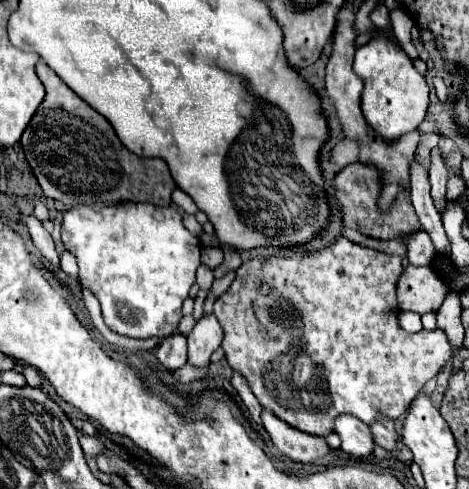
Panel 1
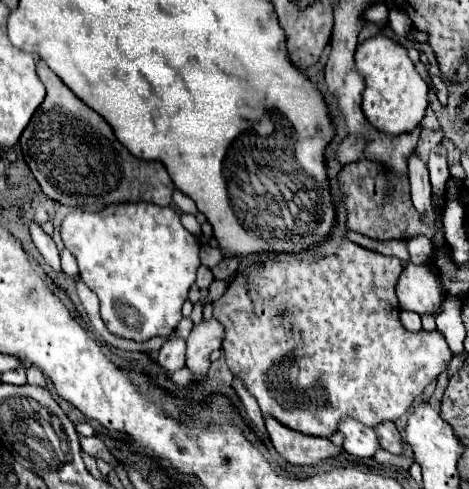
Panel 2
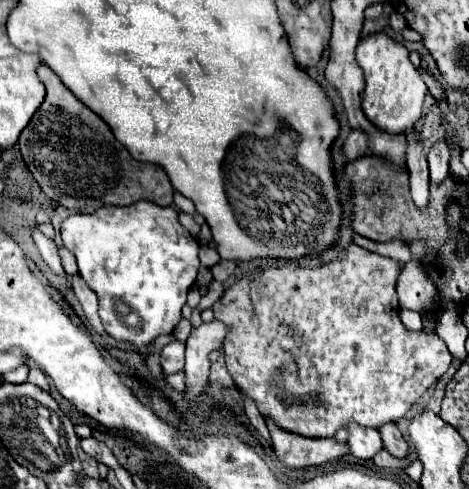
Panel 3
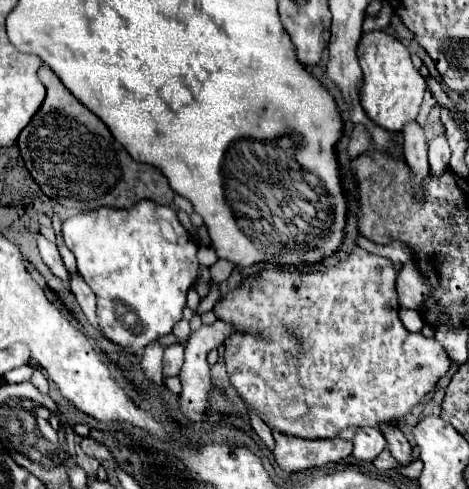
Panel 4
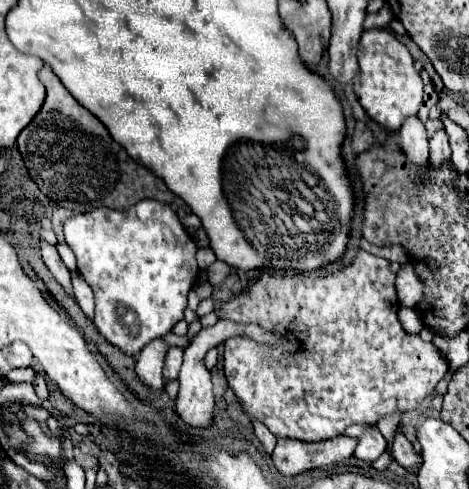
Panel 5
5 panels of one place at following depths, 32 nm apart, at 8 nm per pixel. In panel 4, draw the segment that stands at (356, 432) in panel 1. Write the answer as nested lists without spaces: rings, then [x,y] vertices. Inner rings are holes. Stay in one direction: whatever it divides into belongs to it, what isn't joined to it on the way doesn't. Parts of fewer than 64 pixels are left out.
[[[356,428],[352,442],[354,442],[352,454],[358,460],[374,460],[386,446],[380,428]]]

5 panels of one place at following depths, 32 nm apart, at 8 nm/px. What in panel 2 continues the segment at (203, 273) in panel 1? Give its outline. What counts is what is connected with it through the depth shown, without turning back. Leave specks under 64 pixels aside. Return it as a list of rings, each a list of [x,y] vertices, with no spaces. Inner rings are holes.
[[[201,265],[197,270],[196,282],[195,282],[196,285],[200,289],[208,289],[213,280],[214,277],[212,275],[211,270]]]

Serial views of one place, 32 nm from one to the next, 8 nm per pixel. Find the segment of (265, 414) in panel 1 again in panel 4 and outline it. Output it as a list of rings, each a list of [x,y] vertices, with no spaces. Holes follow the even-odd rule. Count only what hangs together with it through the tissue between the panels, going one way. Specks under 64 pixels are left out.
[[[272,432],[276,446],[274,458],[278,466],[288,472],[306,470],[312,466],[324,466],[328,462],[338,462],[352,452],[350,440],[328,438],[328,440],[300,440],[298,436],[284,436]]]

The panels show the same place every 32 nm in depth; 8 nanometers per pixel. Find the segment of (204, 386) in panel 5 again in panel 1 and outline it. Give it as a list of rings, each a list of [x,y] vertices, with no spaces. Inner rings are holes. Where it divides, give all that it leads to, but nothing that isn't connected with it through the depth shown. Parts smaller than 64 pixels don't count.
[[[214,314],[202,316],[188,334],[188,362],[208,366],[212,352],[222,344],[222,326]]]

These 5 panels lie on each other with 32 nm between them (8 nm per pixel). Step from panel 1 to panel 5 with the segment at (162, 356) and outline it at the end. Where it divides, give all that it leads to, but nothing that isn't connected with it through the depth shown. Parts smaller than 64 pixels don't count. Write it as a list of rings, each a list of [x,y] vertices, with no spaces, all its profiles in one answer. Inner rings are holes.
[[[170,346],[166,352],[166,360],[164,360],[164,378],[172,380],[178,378],[180,366],[182,366],[182,356],[184,356],[184,348],[180,346]]]

